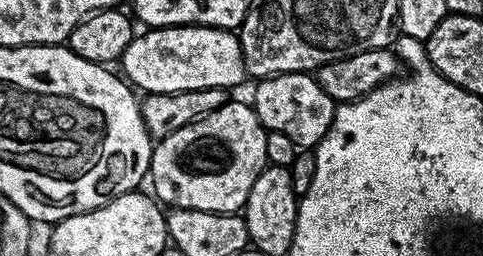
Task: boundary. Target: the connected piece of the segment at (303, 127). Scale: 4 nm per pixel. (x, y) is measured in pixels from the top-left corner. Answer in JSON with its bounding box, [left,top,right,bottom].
[252,71,335,149]

